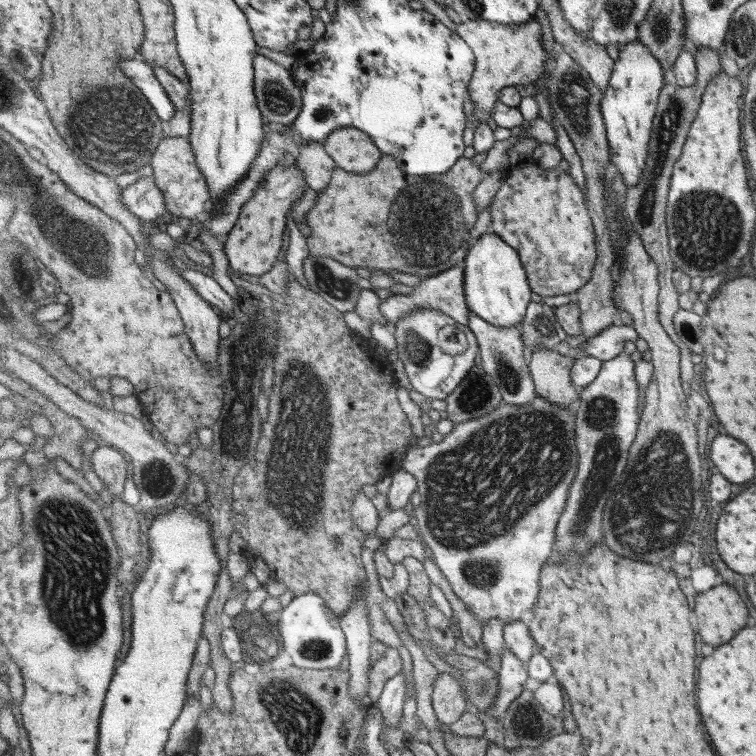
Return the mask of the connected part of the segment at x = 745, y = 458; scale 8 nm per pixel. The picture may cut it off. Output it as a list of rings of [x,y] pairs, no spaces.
[[[721,434],[710,446],[708,458],[713,460],[713,464],[717,466],[719,474],[725,480],[729,480],[733,484],[741,484],[755,476],[755,464],[751,460],[751,454],[747,452],[747,448],[741,442],[737,442],[731,436]]]

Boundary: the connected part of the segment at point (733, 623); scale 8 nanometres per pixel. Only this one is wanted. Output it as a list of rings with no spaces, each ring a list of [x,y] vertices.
[[[720,584],[703,594],[696,594],[695,607],[699,638],[719,646],[733,638],[747,622],[747,608],[733,586]]]

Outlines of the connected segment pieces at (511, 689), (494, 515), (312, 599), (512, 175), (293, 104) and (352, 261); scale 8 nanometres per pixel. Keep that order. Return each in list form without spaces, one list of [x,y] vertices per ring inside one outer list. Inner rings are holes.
[[[505,648],[499,664],[500,692],[489,714],[502,720],[511,708],[511,703],[524,691],[527,678],[530,677],[524,662],[512,650]]]
[[[537,394],[530,404],[506,403],[499,405],[487,416],[457,423],[454,430],[447,434],[441,442],[433,442],[424,448],[410,449],[407,457],[405,457],[405,464],[403,464],[405,471],[411,473],[418,480],[418,493],[422,496],[420,504],[410,510],[415,529],[425,541],[427,548],[432,553],[434,562],[451,584],[451,588],[467,604],[467,608],[478,616],[478,621],[483,628],[489,620],[494,618],[501,619],[505,625],[519,620],[525,610],[533,610],[537,601],[540,600],[541,574],[555,554],[558,524],[560,524],[560,518],[567,507],[571,485],[576,481],[577,471],[579,471],[579,452],[577,452],[577,444],[575,444],[575,437],[577,437],[575,420],[576,406],[563,408],[561,405],[553,404],[549,402],[549,399]]]
[[[315,591],[293,598],[279,614],[268,617],[265,623],[270,634],[275,634],[273,637],[291,654],[295,666],[319,670],[337,668],[348,654],[348,639],[339,616]]]
[[[522,161],[511,167],[505,184],[492,200],[491,231],[520,254],[532,291],[544,297],[577,294],[592,280],[600,254],[591,211],[582,188],[568,171]]]
[[[258,54],[255,90],[260,111],[270,122],[293,124],[304,108],[301,89],[285,66]]]
[[[384,155],[369,173],[350,173],[336,167],[329,186],[319,194],[317,208],[312,208],[308,214],[307,225],[313,230],[308,238],[310,254],[330,256],[345,266],[384,272],[395,270],[423,279],[449,270],[467,256],[467,246],[471,247],[469,240],[476,236],[473,226],[479,214],[474,194],[486,175],[481,166],[465,157],[448,173],[423,176],[407,174],[393,155]]]

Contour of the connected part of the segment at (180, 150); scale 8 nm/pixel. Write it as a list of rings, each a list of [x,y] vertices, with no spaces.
[[[166,135],[151,158],[152,176],[157,186],[165,195],[165,204],[169,216],[174,220],[177,217],[188,218],[192,221],[199,220],[208,202],[211,200],[211,191],[205,175],[197,166],[196,154],[193,152],[192,141],[188,137],[170,137]]]

